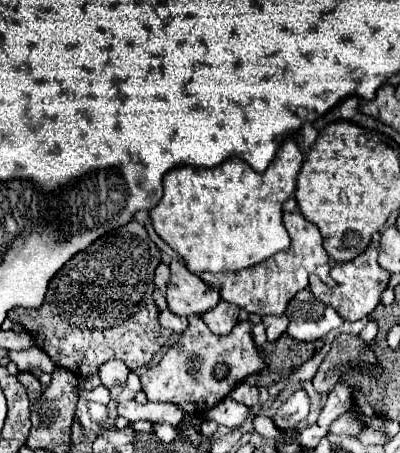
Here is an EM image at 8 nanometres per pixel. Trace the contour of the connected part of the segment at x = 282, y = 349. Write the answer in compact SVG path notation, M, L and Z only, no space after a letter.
M283 334L275 342L265 342L259 346L259 356L265 360L261 372L247 378L253 386L271 386L283 376L291 374L299 366L303 366L309 358L313 358L323 346L323 340L317 342L297 342L289 334Z

